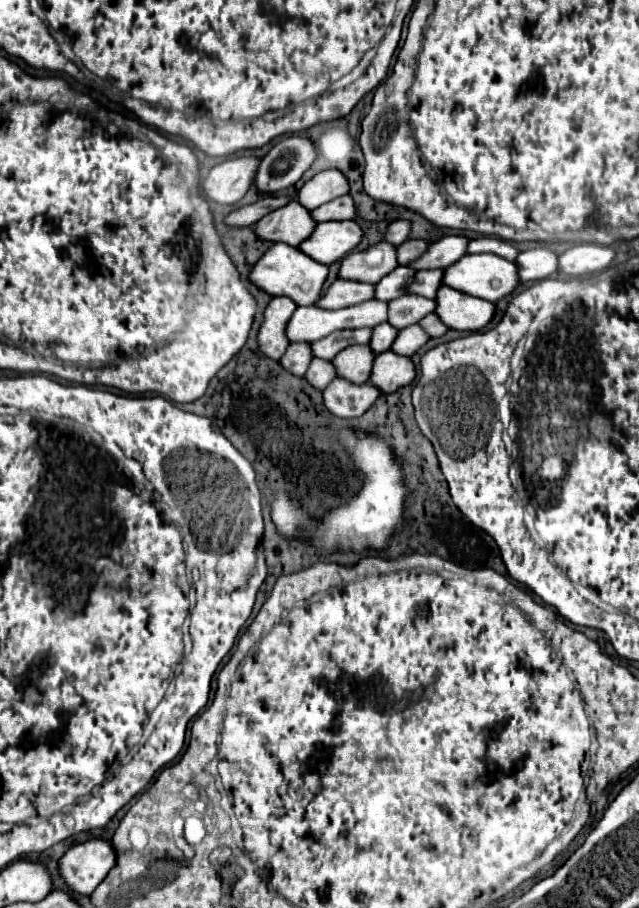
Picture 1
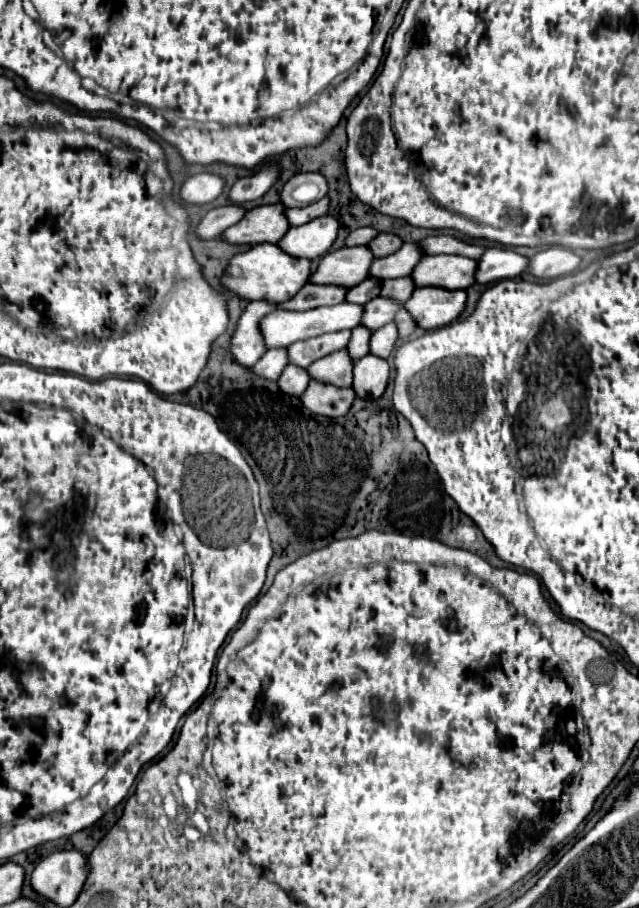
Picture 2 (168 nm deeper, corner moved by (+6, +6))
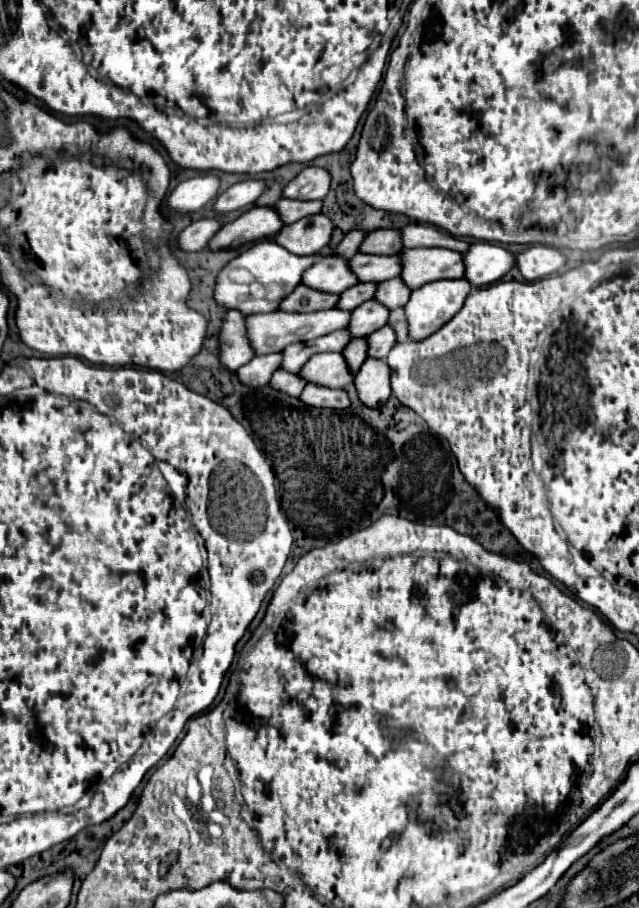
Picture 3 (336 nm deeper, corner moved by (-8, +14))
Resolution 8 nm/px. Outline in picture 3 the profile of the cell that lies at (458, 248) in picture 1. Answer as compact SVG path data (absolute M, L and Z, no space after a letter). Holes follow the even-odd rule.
M362 252L354 254L348 260L348 268L358 278L358 282L374 282L380 284L384 280L400 276L400 256L366 256Z

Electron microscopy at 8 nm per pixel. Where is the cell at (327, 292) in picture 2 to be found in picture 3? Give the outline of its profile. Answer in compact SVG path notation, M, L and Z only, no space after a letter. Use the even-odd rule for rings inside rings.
M298 286L292 294L288 294L280 302L282 312L318 312L334 308L338 302L336 294L322 294L318 290L310 290L306 286Z

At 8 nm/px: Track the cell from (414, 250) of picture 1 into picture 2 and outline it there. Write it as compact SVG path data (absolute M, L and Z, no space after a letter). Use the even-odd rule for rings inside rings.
M382 232L382 234L378 234L378 236L370 242L370 248L372 248L372 252L376 254L376 258L384 258L384 256L390 256L390 254L398 252L402 244L404 244L404 242L402 242L400 236L396 236L396 234L384 234L384 232Z

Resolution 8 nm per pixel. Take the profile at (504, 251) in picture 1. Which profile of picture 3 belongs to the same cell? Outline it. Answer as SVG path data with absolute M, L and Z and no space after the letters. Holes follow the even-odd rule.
M408 224L400 230L402 234L402 244L404 248L419 248L419 247L441 247L448 250L456 250L456 252L464 252L468 250L468 242L450 236L434 226L428 224Z

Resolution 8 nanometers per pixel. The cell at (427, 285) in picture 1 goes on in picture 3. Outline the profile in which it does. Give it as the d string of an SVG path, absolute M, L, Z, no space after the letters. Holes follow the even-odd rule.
M392 278L390 282L380 282L374 292L374 300L386 306L388 310L404 306L406 298L410 298L410 290L400 278Z

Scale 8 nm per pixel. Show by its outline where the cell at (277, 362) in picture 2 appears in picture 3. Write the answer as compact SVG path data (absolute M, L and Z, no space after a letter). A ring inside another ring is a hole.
M266 354L266 356L254 356L248 364L236 370L238 380L244 386L258 388L264 386L270 380L270 374L278 370L278 362L282 362L280 354Z

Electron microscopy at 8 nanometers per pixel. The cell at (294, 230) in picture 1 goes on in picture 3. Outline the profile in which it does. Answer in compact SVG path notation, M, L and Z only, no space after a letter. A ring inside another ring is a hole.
M250 208L236 220L224 224L208 242L208 250L232 250L242 244L274 236L282 228L282 220L272 208Z

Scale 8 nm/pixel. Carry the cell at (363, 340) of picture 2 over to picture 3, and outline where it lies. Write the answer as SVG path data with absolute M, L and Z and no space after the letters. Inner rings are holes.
M354 338L350 342L350 346L346 346L346 350L342 350L342 356L346 358L350 374L354 374L362 366L362 362L366 360L366 338L362 338L362 340Z

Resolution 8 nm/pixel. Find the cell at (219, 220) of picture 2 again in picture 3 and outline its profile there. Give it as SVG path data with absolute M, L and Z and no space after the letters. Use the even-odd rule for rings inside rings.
M204 218L204 220L192 222L188 228L184 228L178 234L178 246L180 246L180 250L184 250L184 252L204 250L208 246L208 240L216 234L216 230L220 226L222 224L218 220L214 220L214 218Z

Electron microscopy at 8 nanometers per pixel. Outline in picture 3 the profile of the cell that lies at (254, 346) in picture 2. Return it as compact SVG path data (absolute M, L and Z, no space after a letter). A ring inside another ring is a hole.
M228 310L222 318L222 326L218 332L218 340L222 346L218 358L220 364L230 372L236 372L240 366L254 358L254 350L250 350L250 344L246 342L242 322L244 322L242 314L238 314L236 310Z

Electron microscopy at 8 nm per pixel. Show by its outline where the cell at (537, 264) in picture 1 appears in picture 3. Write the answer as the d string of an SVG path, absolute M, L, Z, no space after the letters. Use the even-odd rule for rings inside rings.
M488 242L470 244L470 248L462 254L462 260L464 278L472 286L486 286L498 282L514 266L514 254Z

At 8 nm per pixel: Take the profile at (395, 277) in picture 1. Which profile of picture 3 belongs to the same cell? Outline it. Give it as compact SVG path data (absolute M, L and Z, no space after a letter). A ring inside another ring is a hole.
M356 284L348 290L344 290L340 294L340 300L338 300L338 310L348 310L348 312L354 310L362 302L370 300L374 296L374 290L376 290L374 284Z

